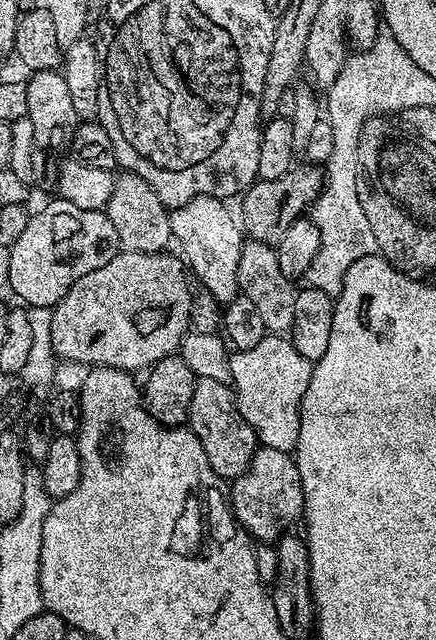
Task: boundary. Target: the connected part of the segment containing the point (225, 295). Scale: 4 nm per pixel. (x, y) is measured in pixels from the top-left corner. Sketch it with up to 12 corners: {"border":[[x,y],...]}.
{"border":[[219,198],[168,215],[179,253],[221,304],[238,293],[242,227]]}

